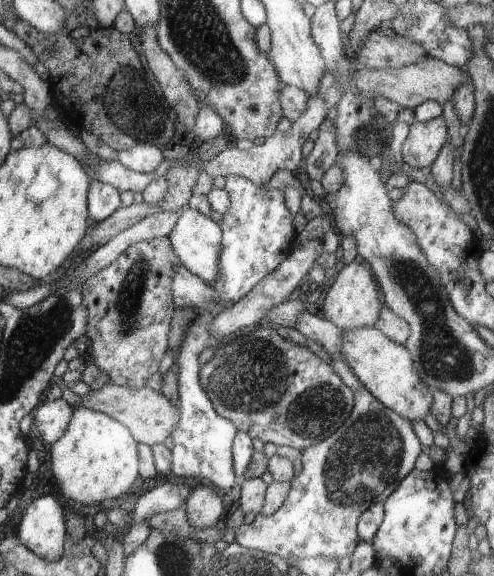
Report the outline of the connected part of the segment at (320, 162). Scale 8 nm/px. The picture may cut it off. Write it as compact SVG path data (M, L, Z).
M327 116L318 129L320 136L315 141L314 150L306 158L306 174L308 174L311 181L320 181L324 174L334 164L338 163L337 155L339 154L339 149L336 143L333 118Z

